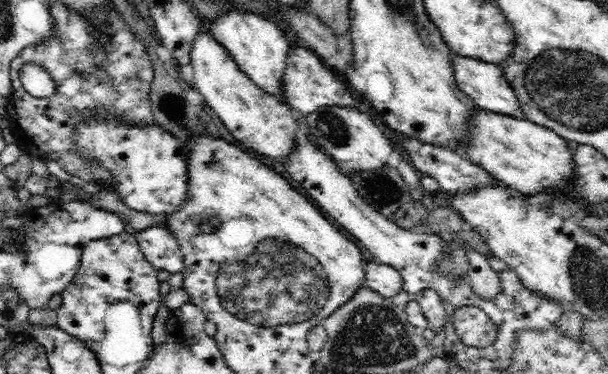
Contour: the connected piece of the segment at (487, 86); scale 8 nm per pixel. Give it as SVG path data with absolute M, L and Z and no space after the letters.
M454 53L452 55L451 61L453 61L454 76L458 88L471 98L478 109L525 119L525 114L515 97L512 85L506 80L506 75L498 64L462 57Z

